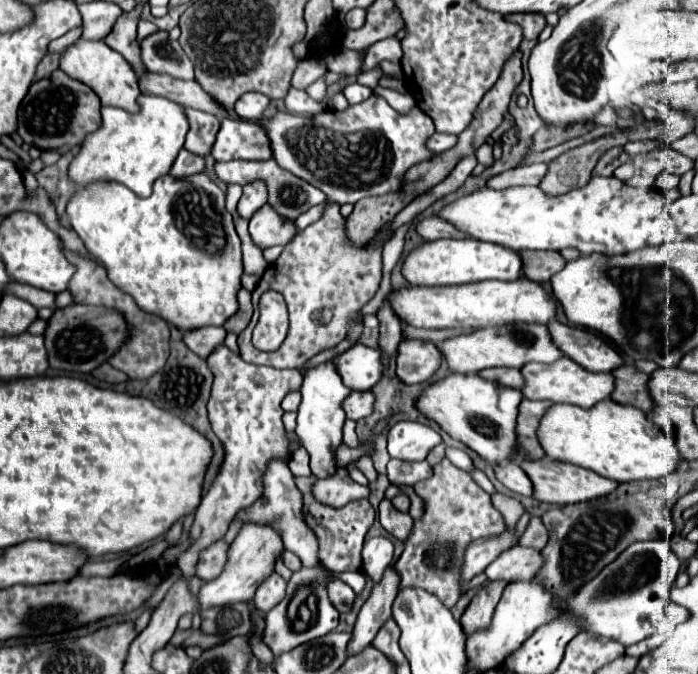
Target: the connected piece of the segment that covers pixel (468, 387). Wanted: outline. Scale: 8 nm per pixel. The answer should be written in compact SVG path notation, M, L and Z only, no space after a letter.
M451 374L429 384L415 406L423 416L437 422L451 438L467 444L489 464L499 464L505 460L521 460L517 458L515 448L515 418L521 398L523 394L519 390L483 380L477 374Z

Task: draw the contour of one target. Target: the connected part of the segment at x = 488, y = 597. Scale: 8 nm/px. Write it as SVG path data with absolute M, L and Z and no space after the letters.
M493 580L493 582L487 582L481 590L477 590L477 594L471 598L469 606L465 608L465 612L461 616L461 626L467 636L479 628L489 626L489 622L493 618L493 610L497 606L505 586L507 586L507 582Z

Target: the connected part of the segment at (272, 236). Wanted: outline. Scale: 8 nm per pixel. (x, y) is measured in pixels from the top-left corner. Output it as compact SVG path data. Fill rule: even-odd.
M265 204L249 220L249 232L259 248L269 248L277 244L285 246L287 242L291 242L297 234L297 228L293 220L281 218L269 204Z

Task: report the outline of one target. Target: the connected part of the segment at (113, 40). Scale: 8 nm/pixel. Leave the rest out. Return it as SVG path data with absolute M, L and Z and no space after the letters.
M133 10L133 12L125 12L113 26L111 34L105 38L105 44L113 50L117 50L135 70L137 78L141 78L141 74L145 74L145 66L141 66L141 50L139 50L139 42L137 42L137 22L139 22L139 12L141 10Z

